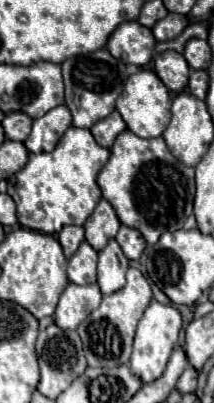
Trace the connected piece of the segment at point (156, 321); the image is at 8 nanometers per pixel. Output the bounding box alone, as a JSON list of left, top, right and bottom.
[131,301,181,383]

